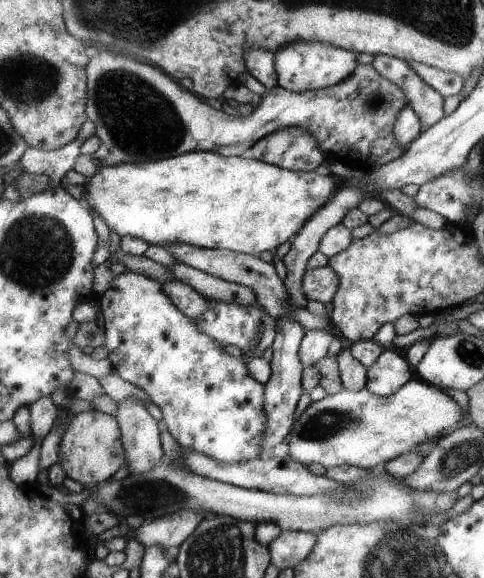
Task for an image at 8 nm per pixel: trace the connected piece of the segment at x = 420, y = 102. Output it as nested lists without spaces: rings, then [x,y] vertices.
[[[380,54],[375,57],[374,65],[384,77],[407,91],[410,104],[418,112],[423,123],[423,131],[440,123],[445,117],[444,105],[446,96],[432,87],[419,73],[411,62],[402,58]]]

